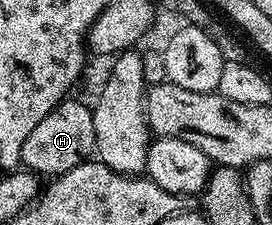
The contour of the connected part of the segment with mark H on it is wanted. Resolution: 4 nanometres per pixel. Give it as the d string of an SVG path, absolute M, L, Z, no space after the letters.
M65 97L53 111L46 113L22 143L21 164L37 176L55 177L66 173L85 162L96 150L92 107L72 98Z

